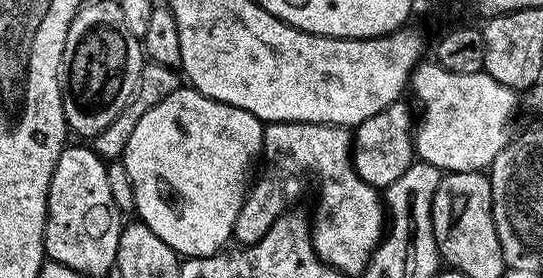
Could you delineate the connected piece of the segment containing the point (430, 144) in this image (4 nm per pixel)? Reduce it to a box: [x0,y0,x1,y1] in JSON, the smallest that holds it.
[411,61,518,173]

